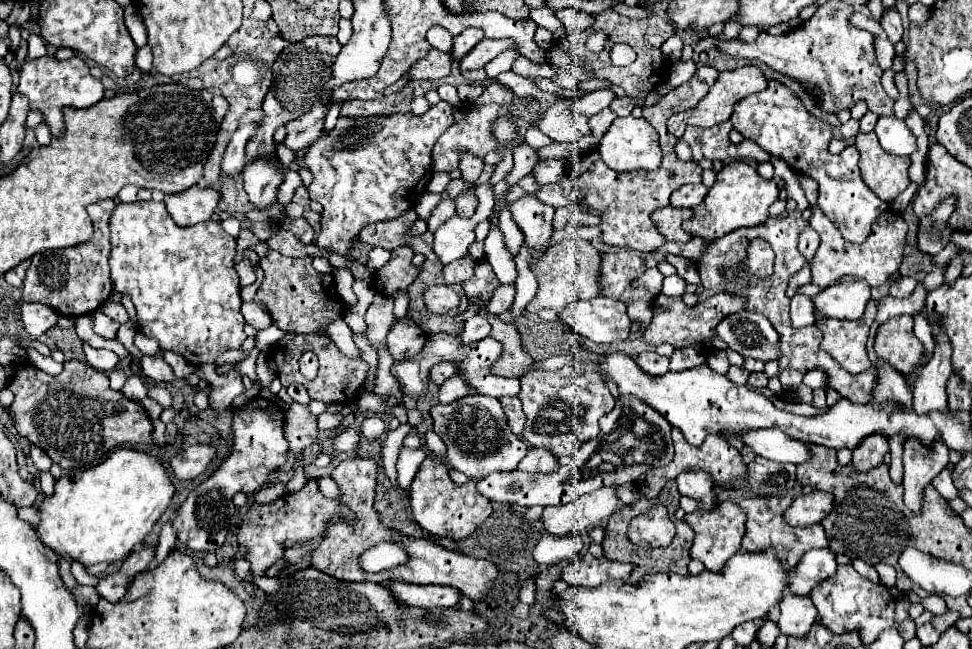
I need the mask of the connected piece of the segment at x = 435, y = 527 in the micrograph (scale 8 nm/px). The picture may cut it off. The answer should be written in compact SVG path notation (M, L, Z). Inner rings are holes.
M426 456L420 470L416 472L412 486L410 486L410 504L414 512L414 520L430 534L442 536L442 538L452 538L452 540L462 540L470 536L492 512L492 504L488 498L484 498L478 488L478 480L468 480L466 484L456 484L448 476L448 466L434 456ZM420 500L426 500L420 504Z

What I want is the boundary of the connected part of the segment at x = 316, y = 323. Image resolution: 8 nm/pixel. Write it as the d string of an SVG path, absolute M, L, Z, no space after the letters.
M270 250L268 256L260 260L260 268L264 270L264 282L258 290L258 300L268 306L274 326L282 332L326 336L326 328L344 318L346 304L336 292L332 274L316 272L310 258L288 258Z

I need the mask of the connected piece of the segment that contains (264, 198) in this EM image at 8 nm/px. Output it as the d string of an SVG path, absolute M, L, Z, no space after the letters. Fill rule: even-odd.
M260 158L246 164L242 176L244 190L248 192L248 198L250 202L254 202L256 208L266 210L276 204L276 192L284 180L284 174L272 160Z

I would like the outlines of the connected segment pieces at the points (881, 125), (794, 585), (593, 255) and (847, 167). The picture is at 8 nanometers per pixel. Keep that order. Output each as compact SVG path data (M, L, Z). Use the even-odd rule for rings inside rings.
M882 116L876 122L874 128L880 146L894 156L910 156L916 150L916 138L910 132L910 128L904 124L904 120L898 120L896 116Z
M830 548L826 550L808 550L798 558L798 564L788 580L788 588L792 594L798 596L808 596L810 590L822 582L824 578L830 578L836 570L836 560L834 552Z
M568 238L550 246L542 256L542 262L532 268L538 278L538 292L528 304L528 312L538 312L540 308L552 308L560 312L572 302L600 296L600 262L602 258L598 250L582 238Z
M774 80L764 92L756 94L756 100L750 96L738 102L730 122L744 138L756 142L764 152L786 160L798 174L814 178L820 186L816 206L840 230L844 240L854 244L866 242L874 220L888 210L888 204L862 182L858 168L860 155L854 145L846 147L840 154L830 154L828 142L832 140L832 126L810 116L802 102L786 86Z

